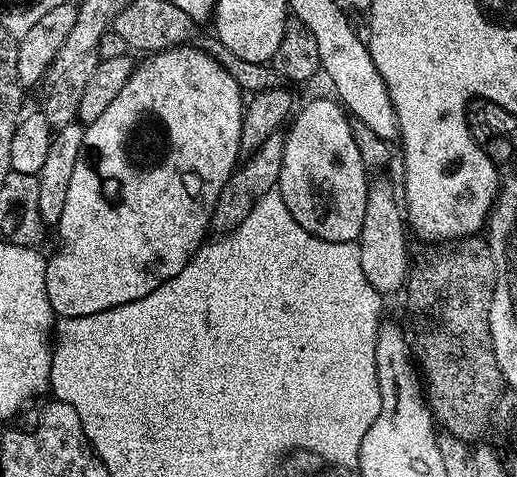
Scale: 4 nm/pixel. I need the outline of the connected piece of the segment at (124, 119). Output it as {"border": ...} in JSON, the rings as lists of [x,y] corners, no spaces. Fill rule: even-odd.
{"border":[[[191,44],[176,46],[173,50],[161,50],[152,53],[148,58],[151,58],[148,62],[140,61],[136,65],[125,88],[117,92],[113,104],[109,104],[109,108],[105,108],[105,112],[101,112],[101,116],[97,116],[97,120],[90,122],[84,129],[83,147],[77,164],[73,164],[69,193],[65,196],[65,212],[61,212],[61,220],[57,223],[59,251],[47,258],[45,292],[49,296],[51,306],[59,306],[59,290],[71,290],[71,258],[103,258],[103,254],[107,254],[107,258],[115,258],[115,254],[123,254],[123,258],[127,258],[127,254],[131,254],[131,258],[143,258],[143,266],[139,266],[139,270],[151,270],[151,278],[169,280],[174,274],[181,272],[181,268],[185,268],[187,261],[204,245],[208,237],[206,234],[209,234],[214,204],[240,161],[239,137],[245,109],[245,94],[229,72],[217,59],[200,52],[194,45],[191,47]]]}

